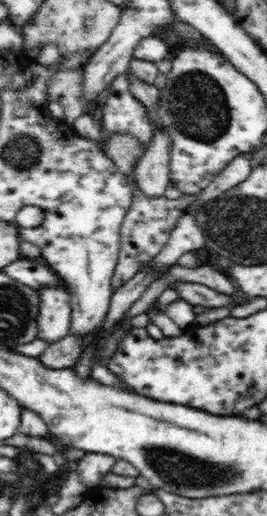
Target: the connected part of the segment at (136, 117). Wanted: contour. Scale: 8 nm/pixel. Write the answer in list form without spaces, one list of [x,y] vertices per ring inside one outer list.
[[[127,73],[118,76],[106,91],[103,129],[107,133],[131,133],[147,149],[152,133],[146,127],[145,115],[138,101],[130,94]]]

